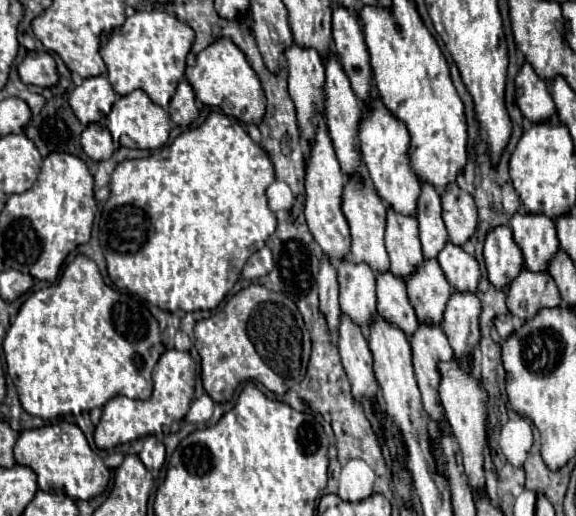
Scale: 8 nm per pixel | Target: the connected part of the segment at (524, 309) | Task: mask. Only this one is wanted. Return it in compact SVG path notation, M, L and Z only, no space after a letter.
M524 266L506 290L506 304L514 316L528 320L538 308L560 304L560 296L548 272L530 272Z

